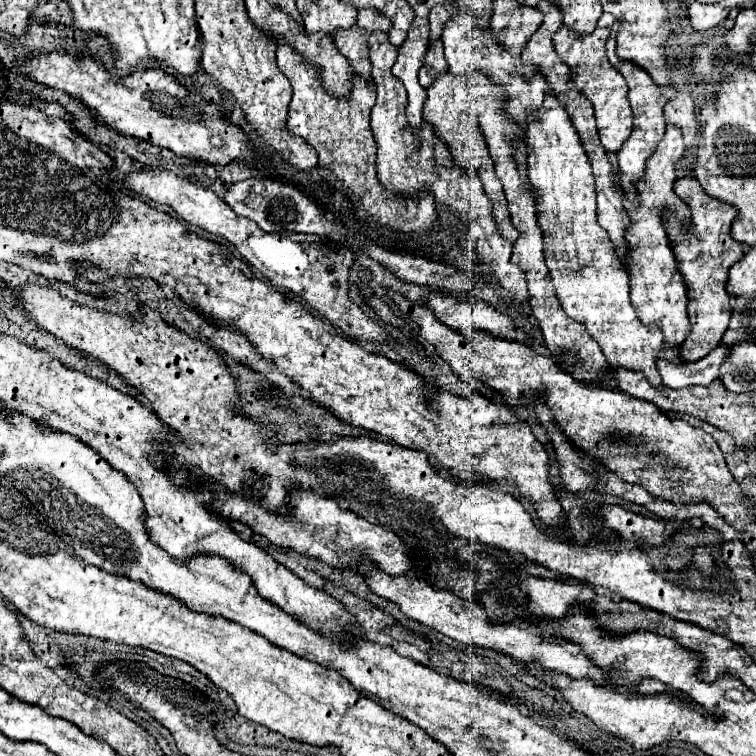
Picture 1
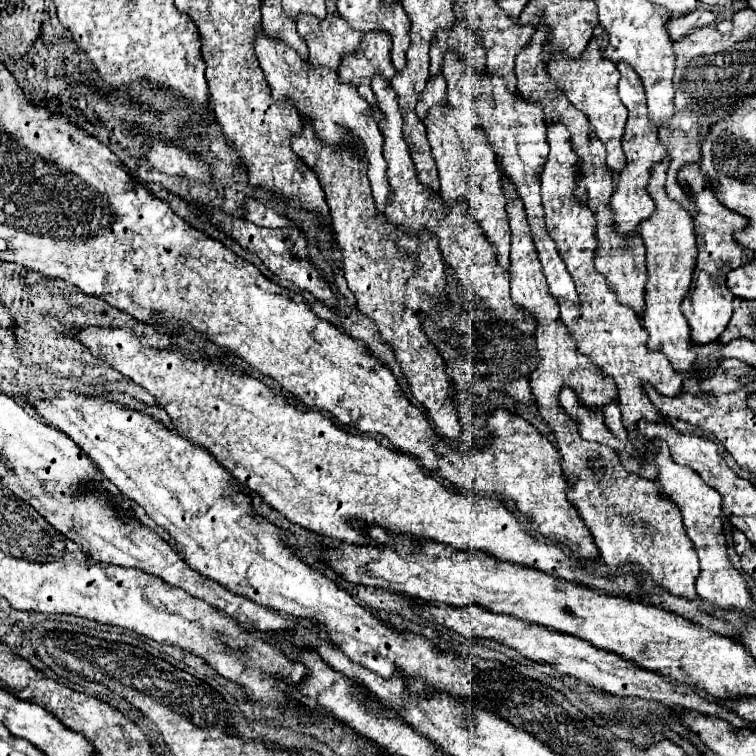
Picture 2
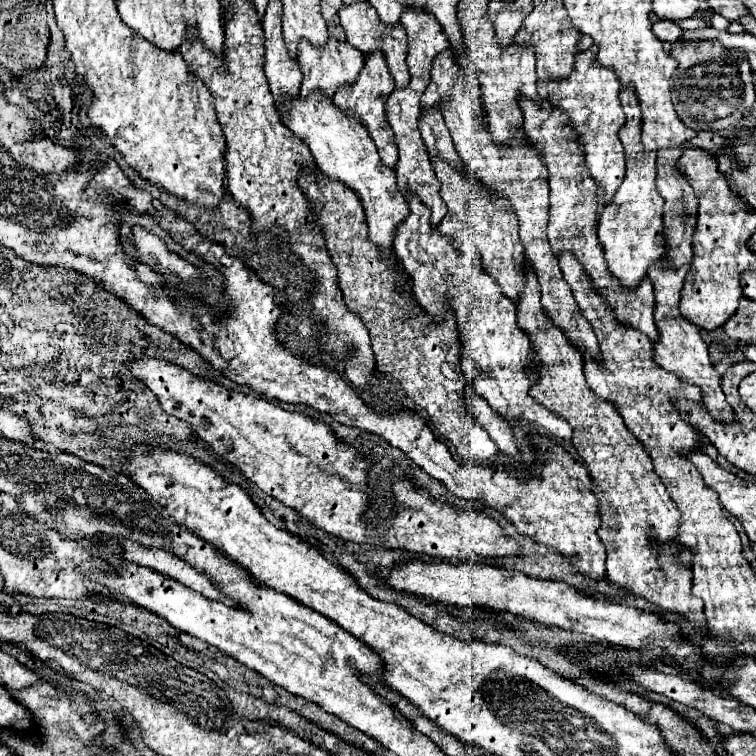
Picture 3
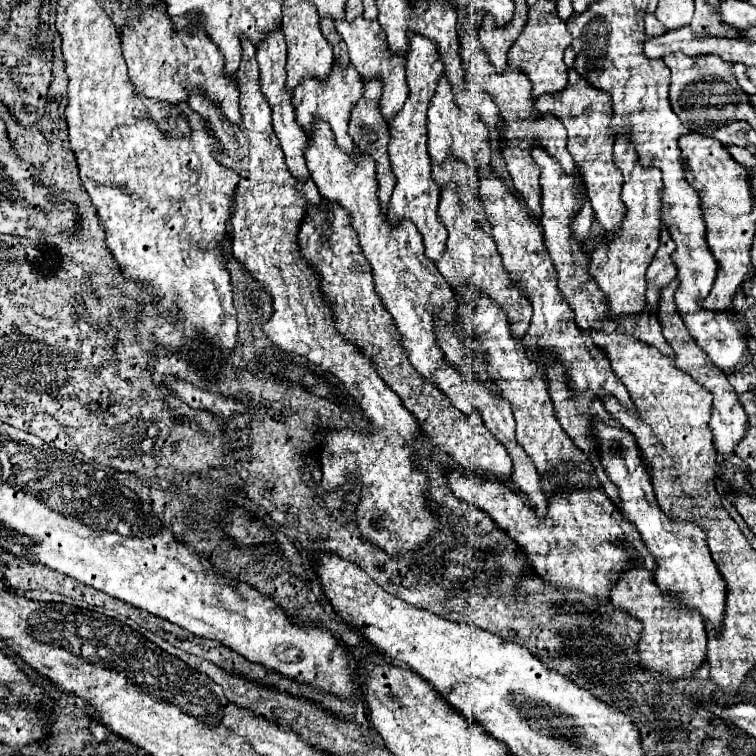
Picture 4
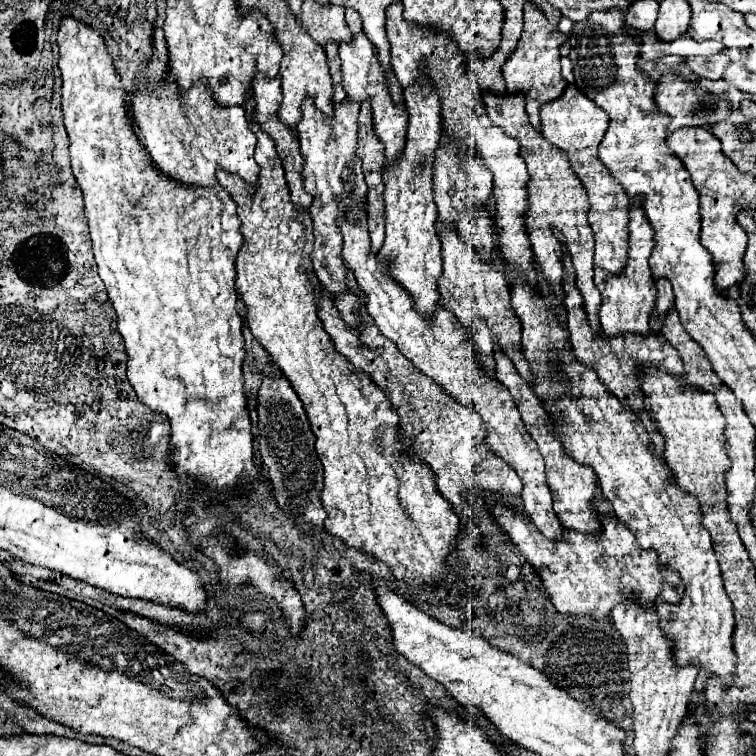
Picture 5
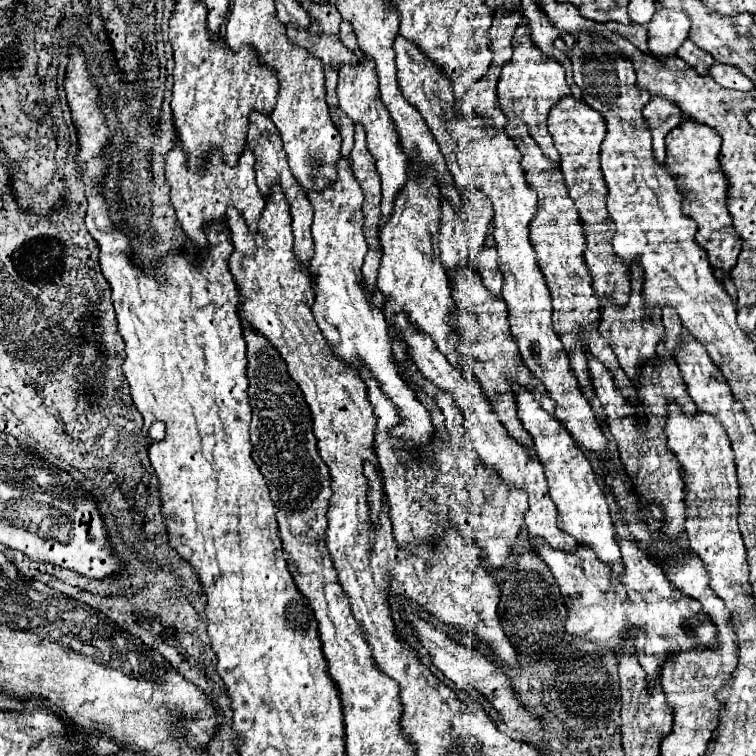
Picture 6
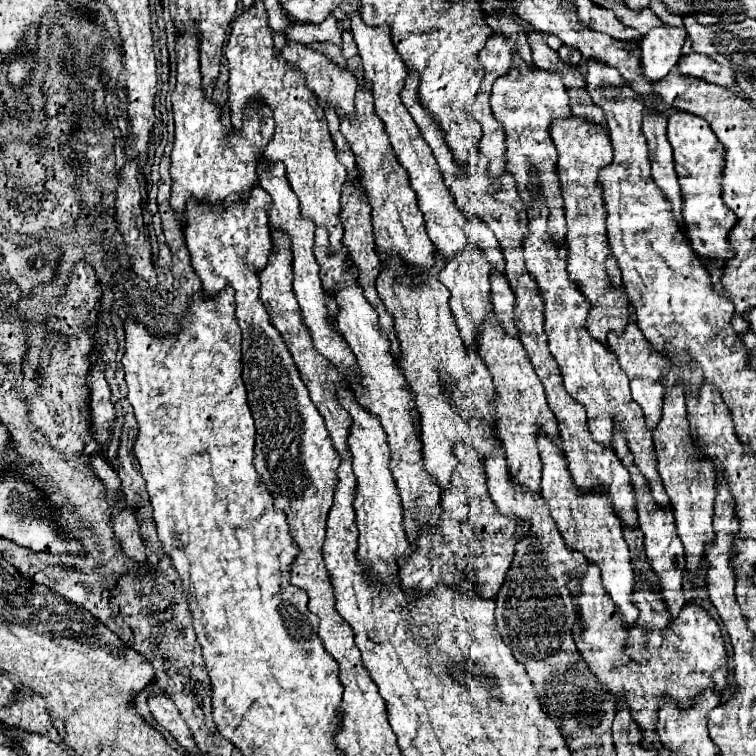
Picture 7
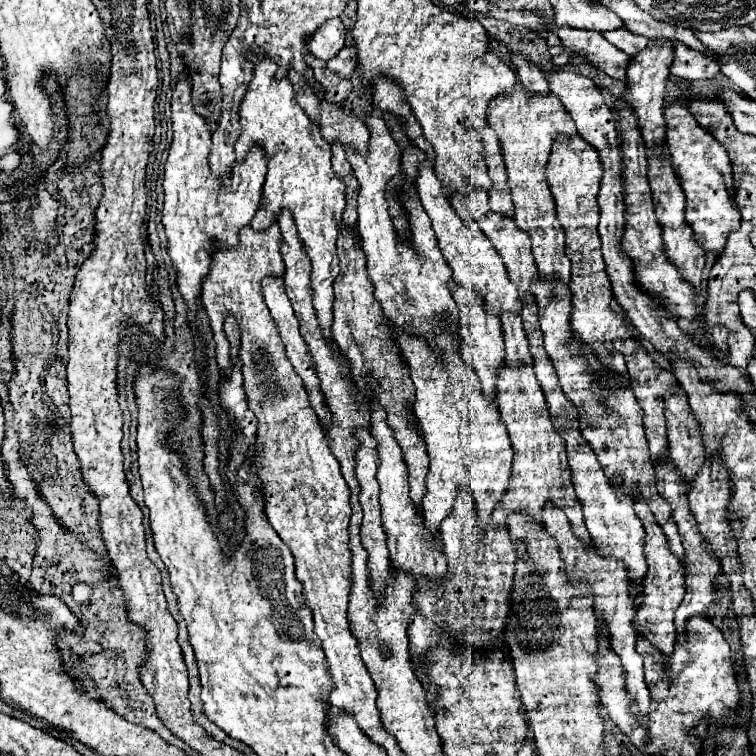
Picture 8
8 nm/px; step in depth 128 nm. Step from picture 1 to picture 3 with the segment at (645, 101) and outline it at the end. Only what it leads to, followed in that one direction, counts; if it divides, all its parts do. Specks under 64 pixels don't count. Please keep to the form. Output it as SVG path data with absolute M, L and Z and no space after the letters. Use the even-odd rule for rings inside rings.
M632 86L620 88L620 102L626 114L626 124L618 132L618 138L626 150L626 176L620 188L616 190L612 204L604 206L602 210L598 224L598 240L604 246L606 264L610 272L616 278L620 278L624 286L634 288L646 276L648 266L664 254L664 198L656 190L656 152L644 152L644 144L640 140L642 112L640 102L636 100L636 92L632 92Z

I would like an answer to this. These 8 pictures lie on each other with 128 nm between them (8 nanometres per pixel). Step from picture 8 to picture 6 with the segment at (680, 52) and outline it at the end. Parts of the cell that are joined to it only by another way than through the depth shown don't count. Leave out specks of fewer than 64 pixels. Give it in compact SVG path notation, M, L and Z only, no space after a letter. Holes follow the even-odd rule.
M716 62L710 68L710 76L724 88L732 88L732 90L740 90L740 92L750 92L754 90L754 84L748 76L744 76L736 66L730 64L720 64Z

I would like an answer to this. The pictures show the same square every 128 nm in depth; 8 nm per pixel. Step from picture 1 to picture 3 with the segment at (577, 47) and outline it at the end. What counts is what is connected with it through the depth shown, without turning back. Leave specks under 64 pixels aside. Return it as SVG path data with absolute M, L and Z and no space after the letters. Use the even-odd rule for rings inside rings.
M592 44L588 50L580 52L576 56L576 64L572 74L566 80L538 80L538 94L542 100L550 100L550 104L562 108L568 116L570 122L574 124L574 128L578 132L582 132L580 136L580 146L584 148L584 156L586 156L586 166L592 174L592 178L596 180L606 204L610 204L612 196L616 194L616 190L620 188L622 180L624 180L624 172L626 172L626 160L624 160L624 148L618 140L618 130L624 126L624 112L622 112L622 104L618 100L618 92L620 92L620 82L616 80L616 72L612 72L610 68L604 68L602 64L596 64L596 44Z

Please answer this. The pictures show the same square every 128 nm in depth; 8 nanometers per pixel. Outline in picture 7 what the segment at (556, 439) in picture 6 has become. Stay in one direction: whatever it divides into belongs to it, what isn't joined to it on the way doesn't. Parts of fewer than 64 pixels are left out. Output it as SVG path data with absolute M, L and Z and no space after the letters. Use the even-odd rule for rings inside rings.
M542 432L538 434L538 450L542 456L542 484L540 484L540 494L550 506L552 518L566 540L566 546L572 550L578 550L586 556L586 560L598 564L602 570L602 582L610 598L616 602L620 616L628 626L632 626L638 618L638 608L630 602L632 598L632 582L634 582L634 572L630 564L630 552L628 544L622 538L622 528L620 520L616 520L616 512L612 512L612 500L608 496L600 496L600 492L592 492L584 496L580 488L576 488L570 470L568 470L568 460L564 452L548 440Z

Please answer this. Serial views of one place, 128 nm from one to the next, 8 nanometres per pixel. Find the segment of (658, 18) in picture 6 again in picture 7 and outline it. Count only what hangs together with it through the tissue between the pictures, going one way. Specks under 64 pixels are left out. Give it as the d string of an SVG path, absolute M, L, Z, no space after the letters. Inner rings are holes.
M668 24L652 28L652 32L648 32L640 40L644 76L650 80L662 80L678 62L684 40L686 40L684 28L674 28Z

